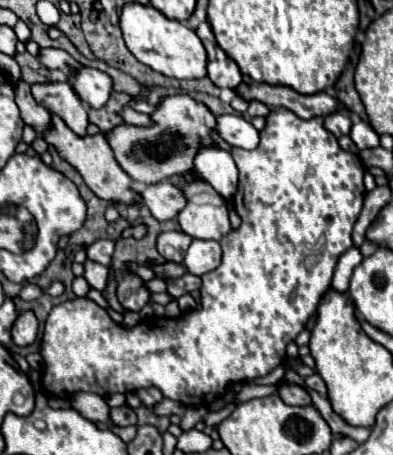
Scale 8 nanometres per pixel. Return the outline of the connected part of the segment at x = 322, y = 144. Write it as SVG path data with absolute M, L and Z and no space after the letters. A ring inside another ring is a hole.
M277 108L271 110L265 116L265 128L259 132L259 146L255 150L243 150L243 148L231 148L231 156L239 168L239 186L235 192L235 210L241 216L241 226L237 230L231 230L225 238L221 238L221 248L223 248L223 262L211 270L209 274L203 274L203 304L201 310L193 310L193 312L185 312L177 318L167 318L167 316L159 316L159 318L149 318L143 320L141 324L133 326L133 328L125 328L117 322L113 322L109 318L109 314L97 306L95 302L87 300L87 298L73 298L67 300L63 304L53 306L53 310L49 312L47 320L45 320L45 330L43 330L43 338L41 338L41 358L43 358L43 376L41 376L41 386L43 392L47 396L59 396L59 398L69 398L77 392L93 392L99 396L109 396L115 392L135 392L139 388L149 388L155 386L161 390L161 394L165 398L177 400L185 406L203 406L205 402L211 404L213 400L217 400L219 396L223 396L227 392L227 388L231 384L245 384L251 382L253 378L261 378L267 376L273 368L277 368L283 360L285 360L285 348L291 340L297 338L297 334L307 326L307 320L315 314L321 298L325 296L325 292L331 288L331 278L333 278L333 270L335 264L339 260L339 256L349 250L353 246L351 242L351 230L353 224L363 208L363 198L365 198L365 186L363 186L363 174L365 174L365 166L361 162L361 158L353 152L347 152L339 146L337 138L325 130L323 126L323 118L309 118L303 120L299 116L295 116L291 110L287 108ZM315 256L315 264L311 268L307 268L307 258Z

